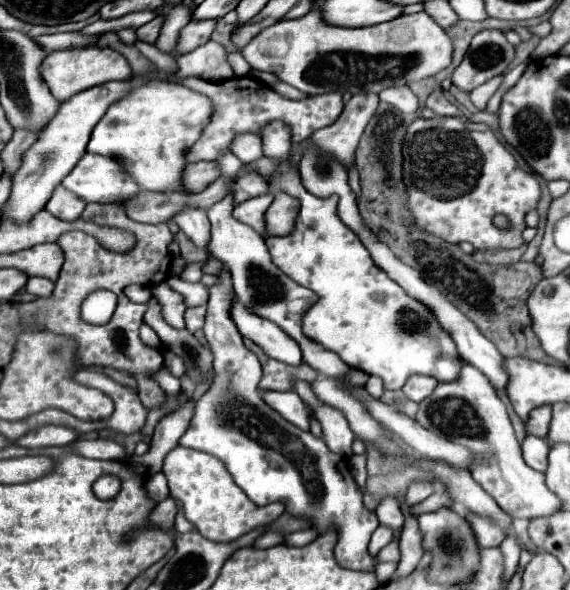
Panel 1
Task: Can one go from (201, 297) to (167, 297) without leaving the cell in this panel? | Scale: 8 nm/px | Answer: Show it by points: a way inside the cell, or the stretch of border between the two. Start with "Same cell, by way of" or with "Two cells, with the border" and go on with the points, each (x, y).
Two cells, with the border (166, 281), (167, 284), (170, 284), (170, 287), (173, 288), (173, 290), (179, 291), (179, 294), (183, 295), (185, 304), (188, 307)

